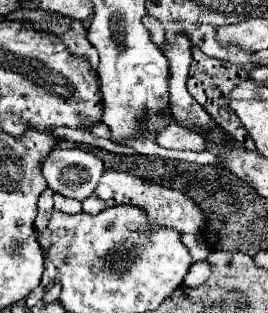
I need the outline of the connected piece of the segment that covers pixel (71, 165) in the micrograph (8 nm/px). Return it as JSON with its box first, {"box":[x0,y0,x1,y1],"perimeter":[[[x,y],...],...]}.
{"box":[43,148,105,200],"perimeter":[[[55,148],[43,164],[43,176],[53,192],[69,198],[85,200],[99,184],[105,168],[93,154],[73,148]]]}

